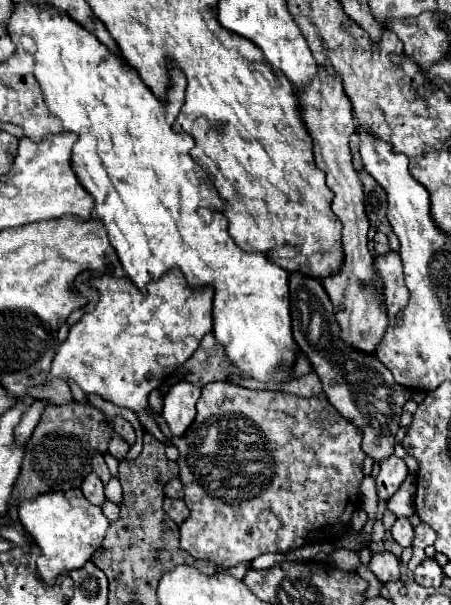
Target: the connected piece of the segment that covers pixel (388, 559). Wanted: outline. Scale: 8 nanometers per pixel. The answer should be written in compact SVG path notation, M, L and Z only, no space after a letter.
M380 552L374 554L370 560L370 572L380 580L380 582L392 582L392 580L400 580L400 562L394 554L390 552Z

